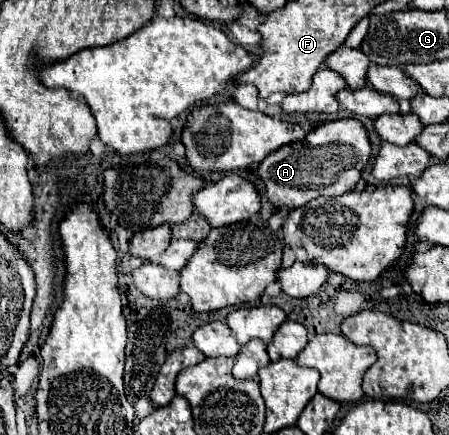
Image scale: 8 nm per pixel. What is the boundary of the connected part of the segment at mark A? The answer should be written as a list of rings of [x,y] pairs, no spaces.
[[[357,119],[327,121],[307,133],[305,141],[297,141],[267,155],[257,169],[265,181],[267,197],[275,207],[295,209],[315,197],[337,197],[353,191],[371,157],[371,139]]]

